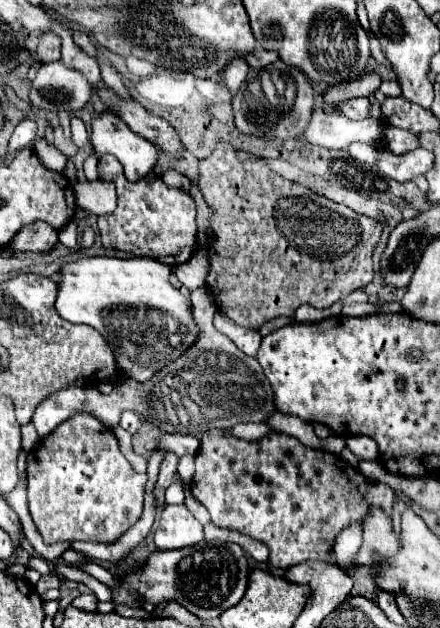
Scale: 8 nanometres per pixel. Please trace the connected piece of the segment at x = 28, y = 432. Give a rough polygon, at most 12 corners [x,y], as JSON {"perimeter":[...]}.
{"perimeter":[[33,423],[23,425],[23,449],[39,443]]}

